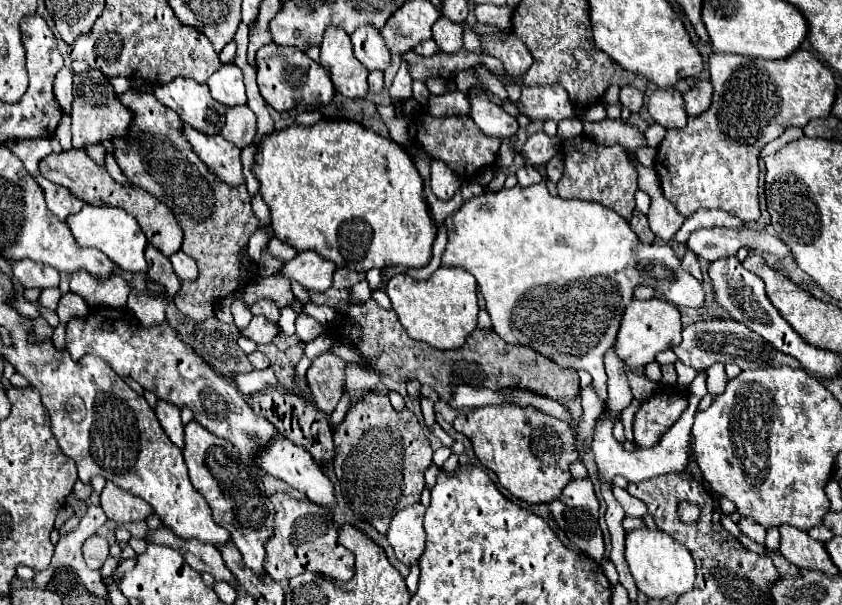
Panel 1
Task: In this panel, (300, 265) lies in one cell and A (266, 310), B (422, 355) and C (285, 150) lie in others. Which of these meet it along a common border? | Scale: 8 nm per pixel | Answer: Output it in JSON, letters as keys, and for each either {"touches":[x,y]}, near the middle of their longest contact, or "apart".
{"A":"apart","B":{"touches":[321,291]},"C":{"touches":[320,255]}}

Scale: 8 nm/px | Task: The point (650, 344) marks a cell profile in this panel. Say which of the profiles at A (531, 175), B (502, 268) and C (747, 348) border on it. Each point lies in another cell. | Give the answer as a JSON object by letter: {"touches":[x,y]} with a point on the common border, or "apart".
{"A":"apart","B":{"touches":[620,321]},"C":{"touches":[677,344]}}

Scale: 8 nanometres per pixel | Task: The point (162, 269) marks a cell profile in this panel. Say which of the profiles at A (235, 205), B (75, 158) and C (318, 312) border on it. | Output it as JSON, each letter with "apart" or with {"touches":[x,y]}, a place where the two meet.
{"A":{"touches":[179,290]},"B":{"touches":[159,250]},"C":"apart"}

